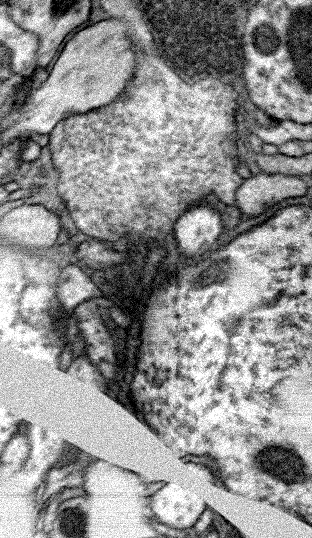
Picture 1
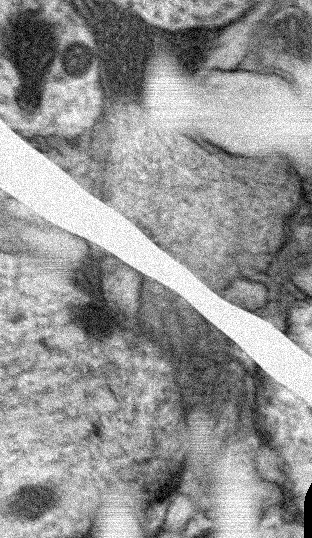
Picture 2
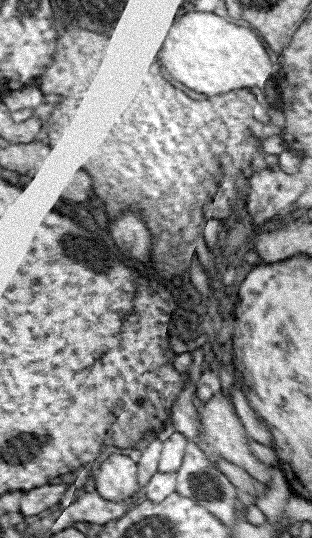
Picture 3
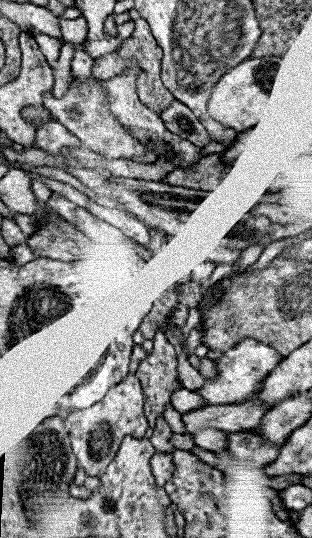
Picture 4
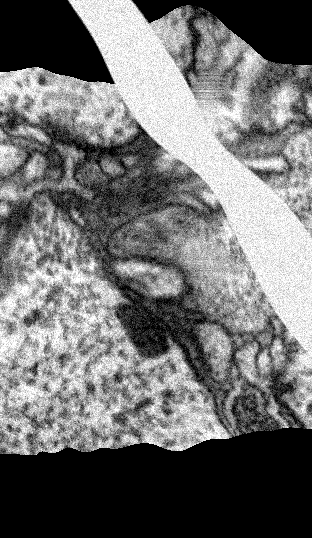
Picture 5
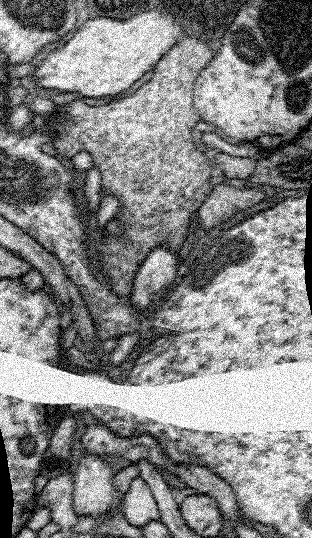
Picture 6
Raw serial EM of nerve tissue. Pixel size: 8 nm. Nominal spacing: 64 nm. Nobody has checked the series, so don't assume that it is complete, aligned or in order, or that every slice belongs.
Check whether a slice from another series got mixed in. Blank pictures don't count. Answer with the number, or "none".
4

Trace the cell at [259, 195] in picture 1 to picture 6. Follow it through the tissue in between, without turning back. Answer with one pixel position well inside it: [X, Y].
[226, 201]

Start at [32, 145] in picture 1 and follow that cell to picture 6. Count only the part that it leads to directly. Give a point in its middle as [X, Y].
[18, 120]

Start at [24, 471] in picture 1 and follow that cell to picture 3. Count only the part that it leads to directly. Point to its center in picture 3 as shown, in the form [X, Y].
[221, 430]

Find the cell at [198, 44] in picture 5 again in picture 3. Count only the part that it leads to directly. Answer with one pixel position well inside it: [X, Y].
[288, 239]

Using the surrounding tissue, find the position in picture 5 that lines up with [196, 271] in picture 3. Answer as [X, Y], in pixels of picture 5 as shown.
[161, 198]

